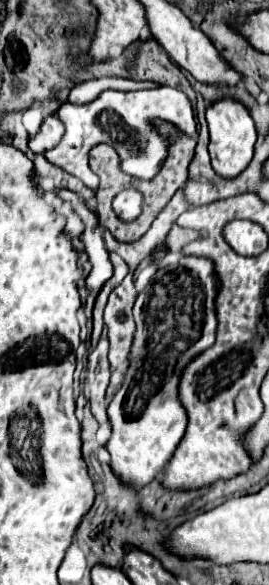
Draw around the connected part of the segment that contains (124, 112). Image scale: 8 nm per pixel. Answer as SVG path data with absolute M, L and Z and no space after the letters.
M160 86L151 90L133 90L133 92L121 92L121 90L103 90L95 100L87 104L71 104L63 102L57 110L57 116L61 124L65 126L65 134L61 142L45 152L45 158L65 170L67 174L79 178L87 188L97 192L97 176L89 170L87 156L89 150L99 144L111 144L115 146L119 158L121 158L121 168L125 174L139 178L139 180L149 180L149 164L151 170L159 170L163 164L163 158L167 158L167 148L171 142L159 134L155 120L165 120L171 122L179 132L195 138L197 136L197 124L193 118L193 108L187 98L177 88Z

